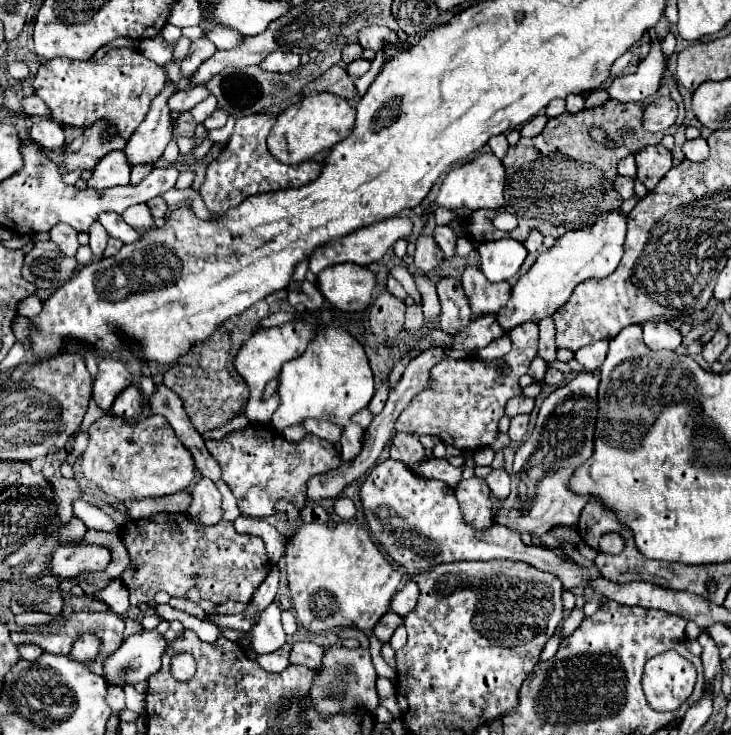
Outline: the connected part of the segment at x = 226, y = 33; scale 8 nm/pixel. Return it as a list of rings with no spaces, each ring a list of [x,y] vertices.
[[[212,28],[212,30],[208,30],[204,34],[204,38],[208,38],[210,42],[214,42],[214,46],[218,50],[230,50],[230,48],[234,48],[234,46],[240,44],[242,34],[236,34],[232,30],[228,30],[228,28]]]

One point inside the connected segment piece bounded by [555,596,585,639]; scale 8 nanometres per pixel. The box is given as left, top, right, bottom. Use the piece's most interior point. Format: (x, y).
(573, 621)

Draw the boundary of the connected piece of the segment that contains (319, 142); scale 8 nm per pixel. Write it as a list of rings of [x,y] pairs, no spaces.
[[[312,94],[286,108],[270,130],[268,150],[284,164],[300,164],[316,154],[330,150],[354,130],[354,106],[336,94]]]

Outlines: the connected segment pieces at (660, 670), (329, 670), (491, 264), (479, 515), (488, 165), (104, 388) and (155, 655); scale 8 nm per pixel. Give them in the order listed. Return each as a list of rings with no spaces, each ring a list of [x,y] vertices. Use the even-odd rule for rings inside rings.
[[[664,652],[648,660],[642,686],[656,712],[672,712],[686,702],[696,682],[696,668],[678,652]]]
[[[332,646],[324,656],[324,668],[312,682],[312,692],[308,694],[308,698],[316,704],[316,708],[324,718],[338,714],[342,710],[350,710],[352,706],[362,706],[372,712],[378,706],[378,694],[374,682],[376,682],[376,670],[372,666],[370,652],[366,648],[350,650]]]
[[[502,238],[496,242],[480,244],[480,270],[490,282],[510,280],[522,266],[526,258],[526,248],[514,238]]]
[[[472,476],[470,480],[460,482],[454,488],[456,500],[464,514],[466,524],[472,528],[490,528],[492,526],[492,496],[486,480]]]
[[[482,152],[480,156],[476,156],[470,162],[464,162],[456,168],[452,168],[448,172],[448,176],[444,178],[436,204],[450,208],[450,210],[458,210],[458,208],[470,208],[470,210],[478,210],[478,208],[498,208],[504,200],[504,184],[506,184],[506,174],[504,174],[504,164],[490,152]]]
[[[102,358],[98,362],[98,374],[92,384],[92,398],[96,400],[98,408],[110,412],[114,398],[132,384],[132,376],[126,366],[112,358]]]
[[[142,630],[104,658],[104,680],[108,686],[136,686],[148,682],[160,670],[160,656],[168,642],[156,630]]]

